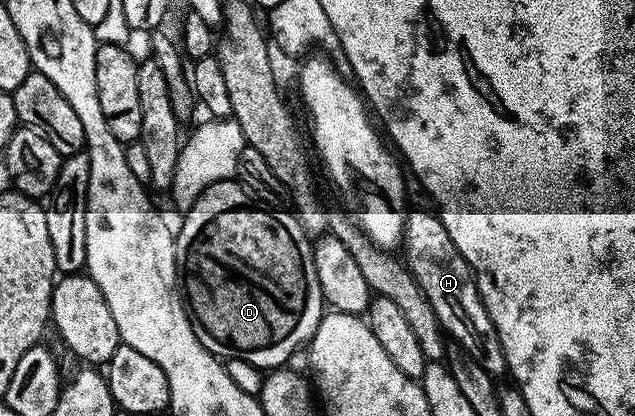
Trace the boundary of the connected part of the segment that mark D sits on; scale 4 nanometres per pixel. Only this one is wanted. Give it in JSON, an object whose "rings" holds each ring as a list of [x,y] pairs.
{"rings":[[[237,178],[222,179],[219,183],[213,183],[211,187],[206,187],[200,193],[200,197],[191,205],[189,211],[185,212],[182,228],[177,228],[174,241],[174,260],[178,270],[178,286],[182,297],[182,306],[186,309],[186,316],[192,325],[192,333],[213,355],[225,361],[227,359],[243,359],[259,369],[278,369],[294,355],[297,347],[305,348],[313,339],[316,329],[320,325],[324,314],[324,300],[320,289],[320,282],[317,281],[316,265],[313,264],[314,248],[311,236],[306,234],[297,214],[289,210],[279,209],[274,205],[267,205],[258,202]]]}

